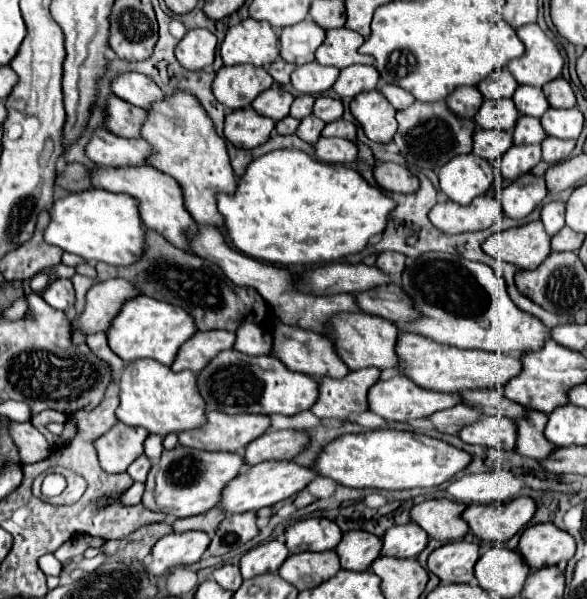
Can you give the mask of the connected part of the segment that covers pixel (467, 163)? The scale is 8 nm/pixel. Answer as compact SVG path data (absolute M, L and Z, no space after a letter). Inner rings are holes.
M469 153L457 155L449 163L445 163L439 171L441 191L455 203L467 205L475 197L485 195L497 175L495 163Z

